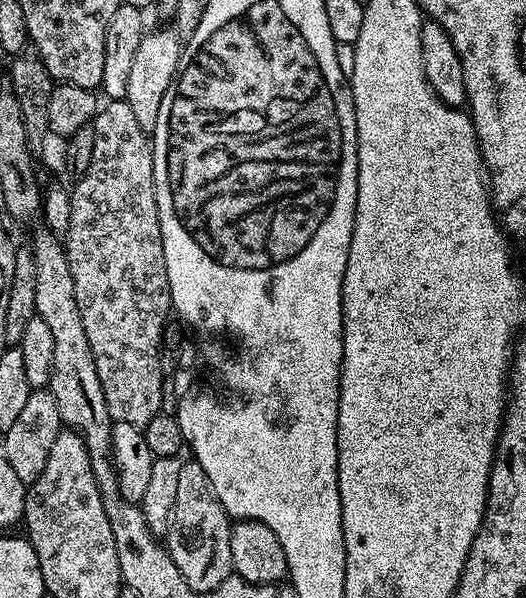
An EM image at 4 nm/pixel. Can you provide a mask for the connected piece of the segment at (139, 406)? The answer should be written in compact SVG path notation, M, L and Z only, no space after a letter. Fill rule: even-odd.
M110 99L99 108L94 116L92 126L95 131L92 159L86 174L77 178L70 198L72 199L72 223L68 223L68 231L64 234L66 258L74 280L74 298L76 307L80 307L80 319L84 323L84 331L88 335L88 347L92 347L92 359L96 363L96 375L100 375L100 387L104 387L104 403L108 403L108 415L111 422L132 423L132 427L145 429L156 414L162 412L162 330L172 313L170 288L164 263L164 247L160 235L160 215L156 211L156 191L154 190L154 146L151 138L140 131L140 123L132 116L132 107L128 107L125 99Z

